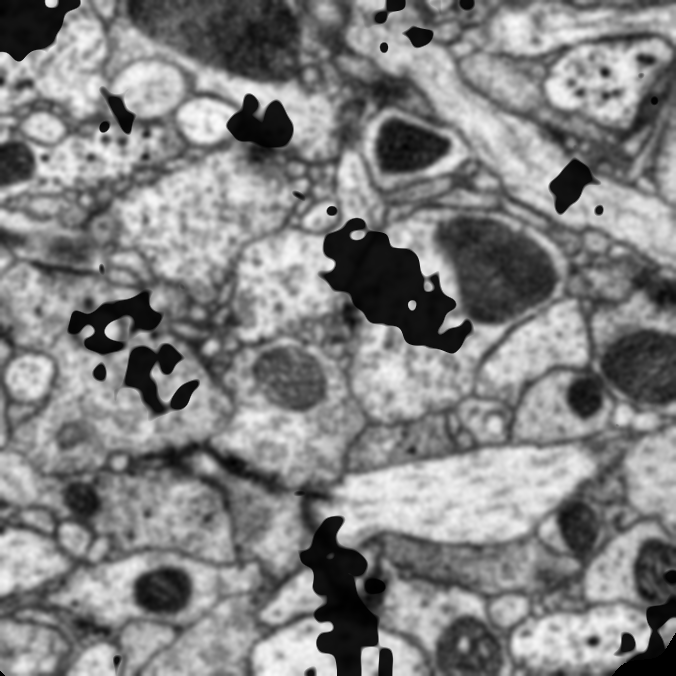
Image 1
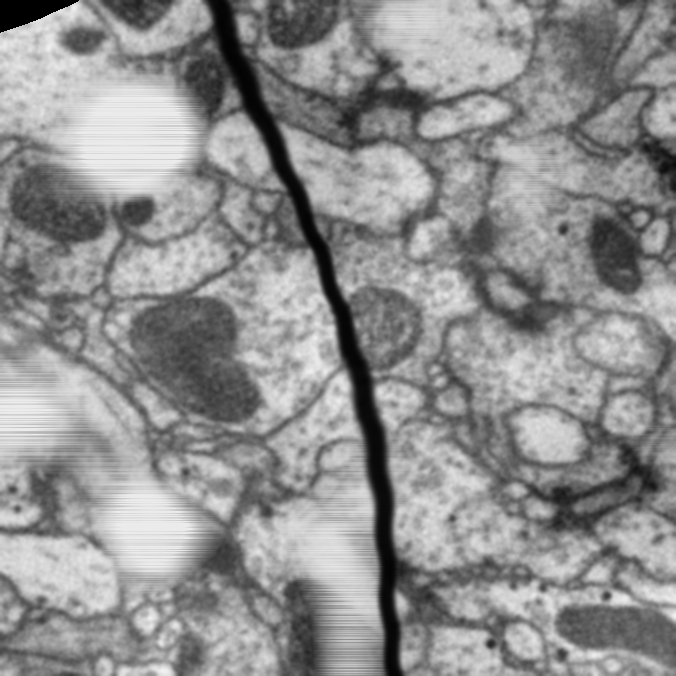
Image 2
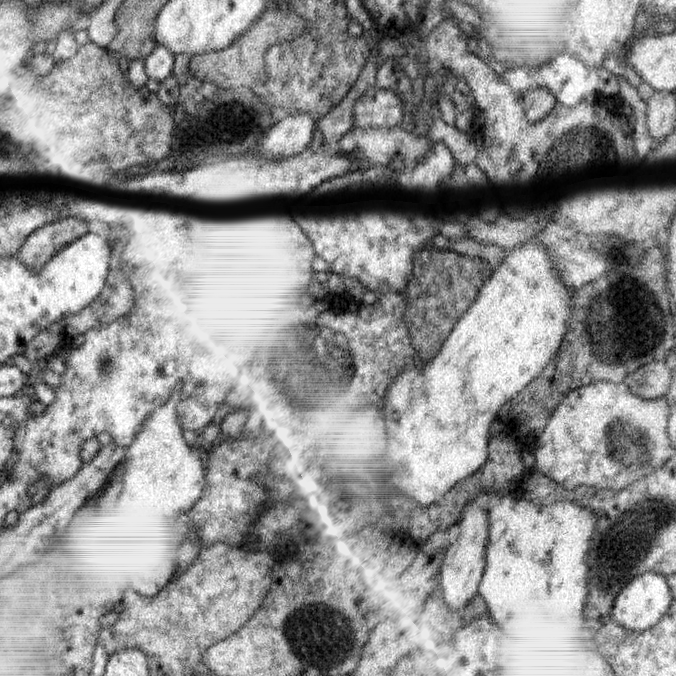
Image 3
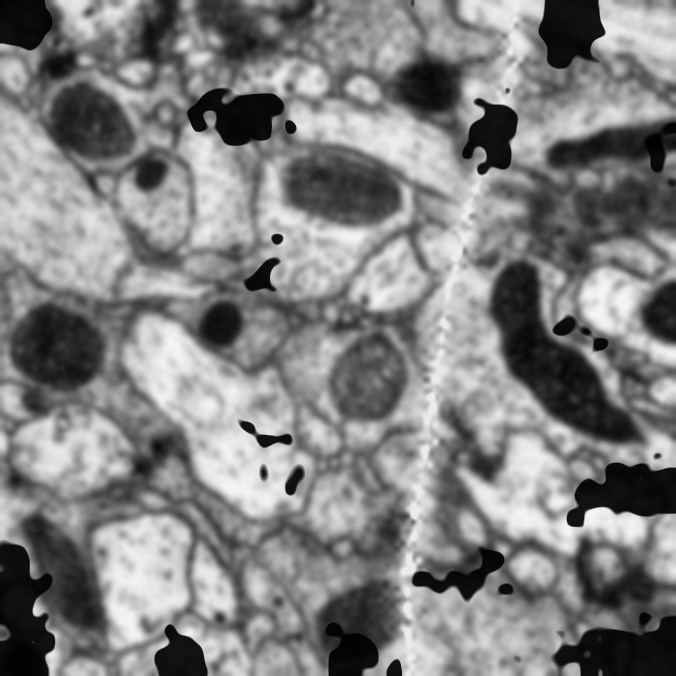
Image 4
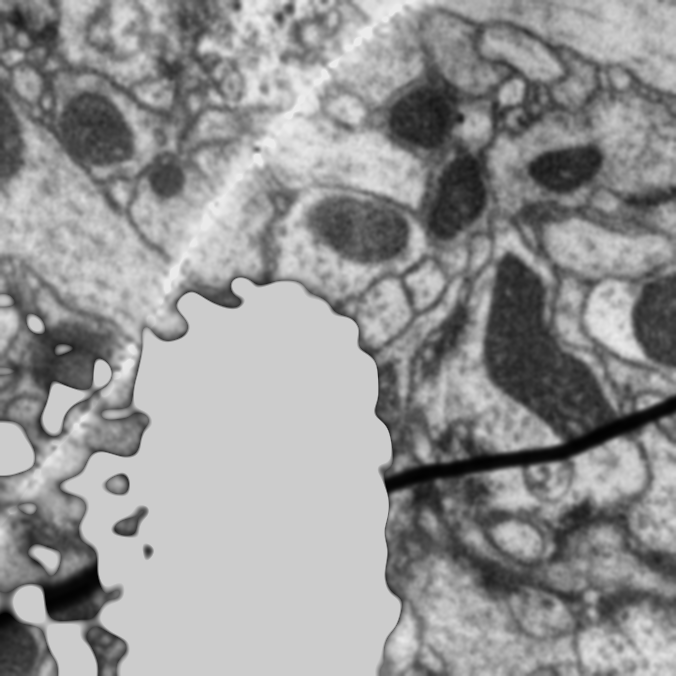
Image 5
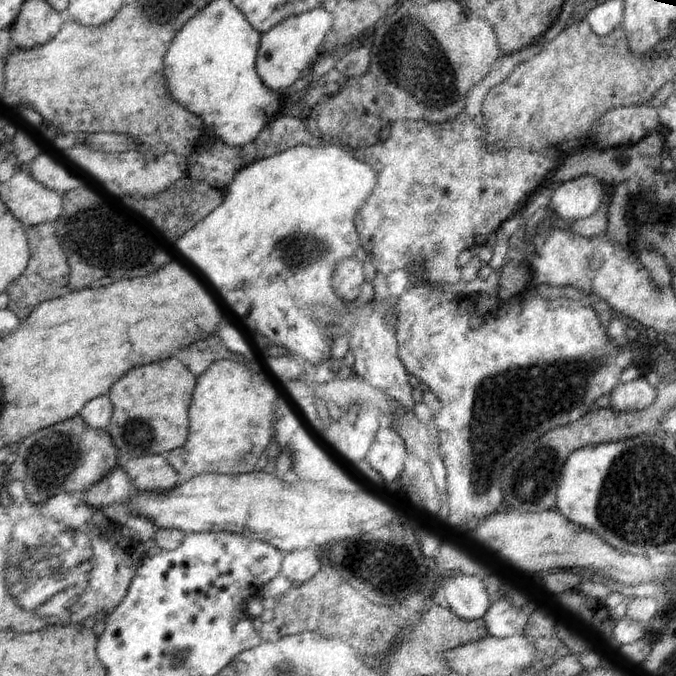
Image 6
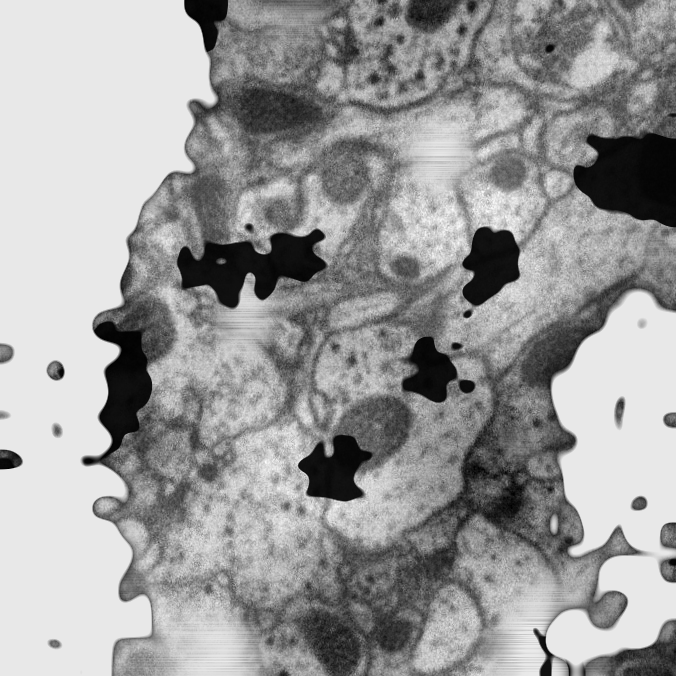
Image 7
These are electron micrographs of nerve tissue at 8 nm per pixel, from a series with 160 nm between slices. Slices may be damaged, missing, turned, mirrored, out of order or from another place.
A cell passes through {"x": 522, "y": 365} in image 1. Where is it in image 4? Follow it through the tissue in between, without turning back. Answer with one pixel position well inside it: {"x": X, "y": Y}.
{"x": 221, "y": 157}

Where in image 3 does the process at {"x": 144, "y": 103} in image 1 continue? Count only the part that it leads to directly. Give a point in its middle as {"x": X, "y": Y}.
{"x": 42, "y": 246}

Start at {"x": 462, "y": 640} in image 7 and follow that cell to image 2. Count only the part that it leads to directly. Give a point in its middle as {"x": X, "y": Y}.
{"x": 478, "y": 109}

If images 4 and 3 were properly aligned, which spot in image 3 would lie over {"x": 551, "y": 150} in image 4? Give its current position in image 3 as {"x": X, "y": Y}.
{"x": 116, "y": 156}

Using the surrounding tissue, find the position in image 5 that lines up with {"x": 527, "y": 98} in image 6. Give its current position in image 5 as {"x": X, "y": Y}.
{"x": 446, "y": 619}

